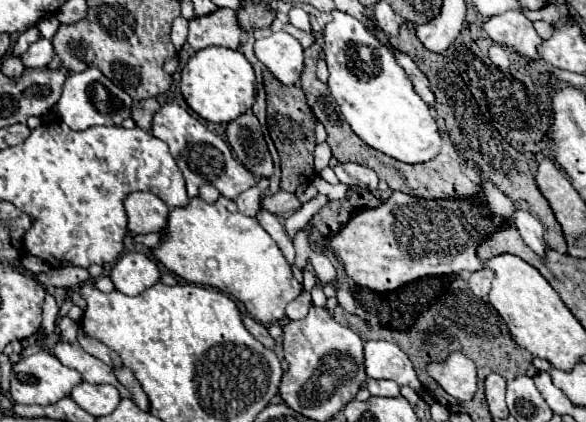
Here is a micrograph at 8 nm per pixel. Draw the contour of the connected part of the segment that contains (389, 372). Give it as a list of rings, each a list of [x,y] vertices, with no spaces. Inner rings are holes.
[[[365,341],[365,373],[369,379],[391,379],[409,385],[419,397],[423,393],[409,357],[395,343]]]

